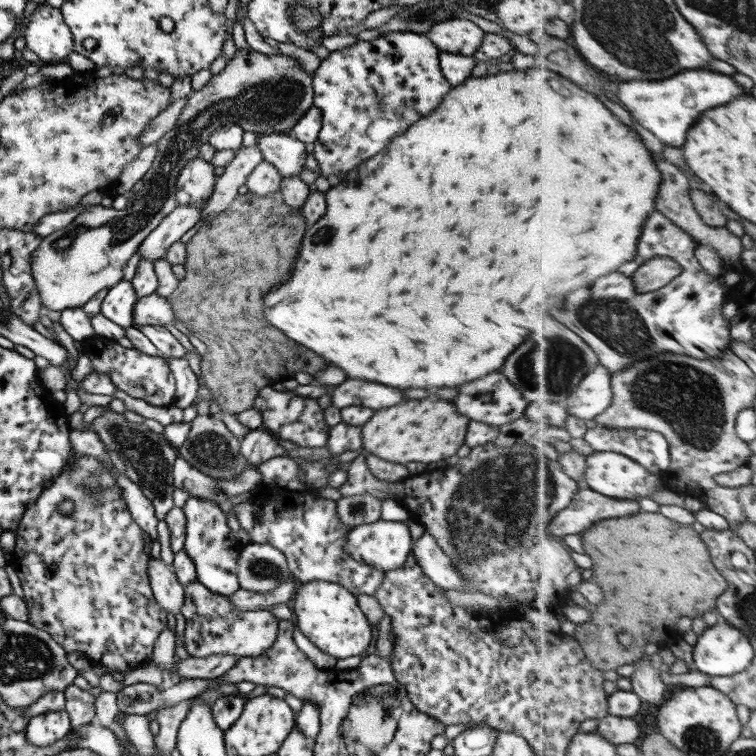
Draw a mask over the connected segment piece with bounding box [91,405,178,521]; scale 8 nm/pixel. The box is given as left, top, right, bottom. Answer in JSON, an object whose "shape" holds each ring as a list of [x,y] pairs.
{"shape":[[[103,406],[99,417],[91,422],[93,431],[104,448],[115,451],[126,467],[124,474],[131,482],[139,485],[147,500],[151,501],[157,520],[164,520],[165,514],[173,507],[172,467],[178,458],[176,449],[166,441],[162,433],[154,433],[142,423],[129,422],[123,414],[115,413],[109,406]]]}

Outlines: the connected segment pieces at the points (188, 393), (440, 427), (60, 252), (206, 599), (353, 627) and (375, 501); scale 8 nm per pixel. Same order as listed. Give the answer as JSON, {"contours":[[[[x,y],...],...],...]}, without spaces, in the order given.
{"contours":[[[[185,357],[165,358],[169,371],[174,378],[175,398],[173,404],[177,408],[187,408],[197,398],[197,378],[187,366]]],[[[409,400],[391,408],[377,410],[361,428],[362,448],[381,460],[405,465],[421,462],[433,466],[433,462],[449,458],[463,444],[467,420],[459,416],[453,404],[431,400]]],[[[248,47],[235,49],[233,58],[226,62],[221,72],[212,74],[201,89],[191,92],[187,104],[179,110],[179,118],[175,120],[173,128],[155,142],[157,152],[141,179],[141,190],[129,198],[124,210],[100,205],[85,207],[66,228],[41,238],[39,245],[31,252],[30,265],[43,311],[61,313],[68,308],[82,307],[97,291],[103,288],[109,290],[119,282],[123,278],[123,265],[137,252],[143,238],[176,208],[178,203],[173,194],[177,173],[189,159],[198,156],[199,146],[207,142],[209,134],[225,124],[236,124],[245,132],[253,132],[257,136],[286,133],[312,105],[311,75],[295,57],[275,53],[265,55]]],[[[197,580],[183,585],[183,604],[180,613],[185,621],[183,646],[189,657],[199,659],[209,654],[231,654],[238,658],[257,656],[273,644],[279,622],[279,619],[267,609],[233,608],[228,596],[209,592]]],[[[313,580],[302,584],[294,591],[293,610],[294,626],[312,642],[321,652],[344,659],[349,656],[362,656],[371,644],[372,626],[359,610],[356,596],[341,585],[325,580]]],[[[363,493],[341,497],[335,501],[335,513],[341,523],[354,527],[379,520],[381,499]]]]}

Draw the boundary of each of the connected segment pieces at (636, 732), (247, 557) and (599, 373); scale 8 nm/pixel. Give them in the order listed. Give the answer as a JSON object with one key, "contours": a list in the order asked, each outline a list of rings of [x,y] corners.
{"contours":[[[[609,714],[604,719],[598,719],[595,732],[615,745],[638,744],[638,738],[641,736],[641,728],[635,720]]],[[[248,543],[237,555],[239,589],[265,594],[283,584],[290,576],[286,558],[268,544]]],[[[599,363],[589,371],[565,403],[573,421],[596,420],[613,404],[612,373]]]]}

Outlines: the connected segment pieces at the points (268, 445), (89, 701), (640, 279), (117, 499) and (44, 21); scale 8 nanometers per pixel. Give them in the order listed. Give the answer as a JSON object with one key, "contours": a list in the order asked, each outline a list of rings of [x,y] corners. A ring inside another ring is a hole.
{"contours":[[[[263,428],[247,430],[240,438],[239,450],[247,466],[259,465],[277,456],[286,457],[287,453],[277,444],[275,436]]],[[[71,683],[62,694],[64,695],[63,709],[67,712],[71,730],[95,721],[94,697],[88,691],[81,690]]],[[[656,257],[639,267],[630,281],[630,287],[646,294],[667,286],[683,273],[683,266],[668,257]]],[[[76,456],[75,460],[72,460],[70,464],[67,464],[61,473],[57,473],[51,479],[51,482],[47,486],[43,487],[39,497],[30,504],[25,512],[22,514],[17,528],[14,530],[15,542],[13,550],[11,551],[11,565],[14,567],[19,584],[22,588],[23,601],[27,605],[27,611],[29,611],[29,620],[27,622],[33,625],[34,631],[45,631],[51,634],[51,638],[57,642],[60,647],[65,649],[65,652],[80,651],[81,656],[87,659],[91,664],[97,664],[104,666],[106,672],[119,672],[125,673],[133,671],[139,668],[141,664],[148,663],[153,653],[153,645],[157,635],[166,628],[167,619],[166,612],[157,604],[156,600],[151,595],[151,589],[149,589],[149,577],[147,577],[147,562],[149,562],[149,547],[152,542],[152,538],[131,518],[127,505],[121,497],[121,488],[115,483],[115,478],[111,475],[109,468],[106,468],[93,457],[88,456]],[[63,500],[69,500],[73,502],[73,511],[71,515],[63,515],[59,513],[59,502]]],[[[45,2],[34,8],[23,34],[25,46],[40,58],[40,63],[64,62],[72,51],[74,40],[60,10]]]]}

